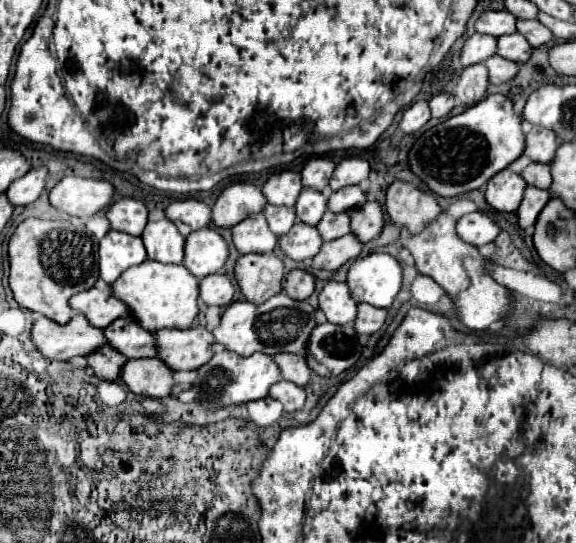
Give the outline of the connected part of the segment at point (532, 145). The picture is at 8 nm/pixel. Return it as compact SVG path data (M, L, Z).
M532 127L526 133L524 153L536 163L550 163L554 159L556 147L558 147L558 139L556 139L556 133L550 129Z

